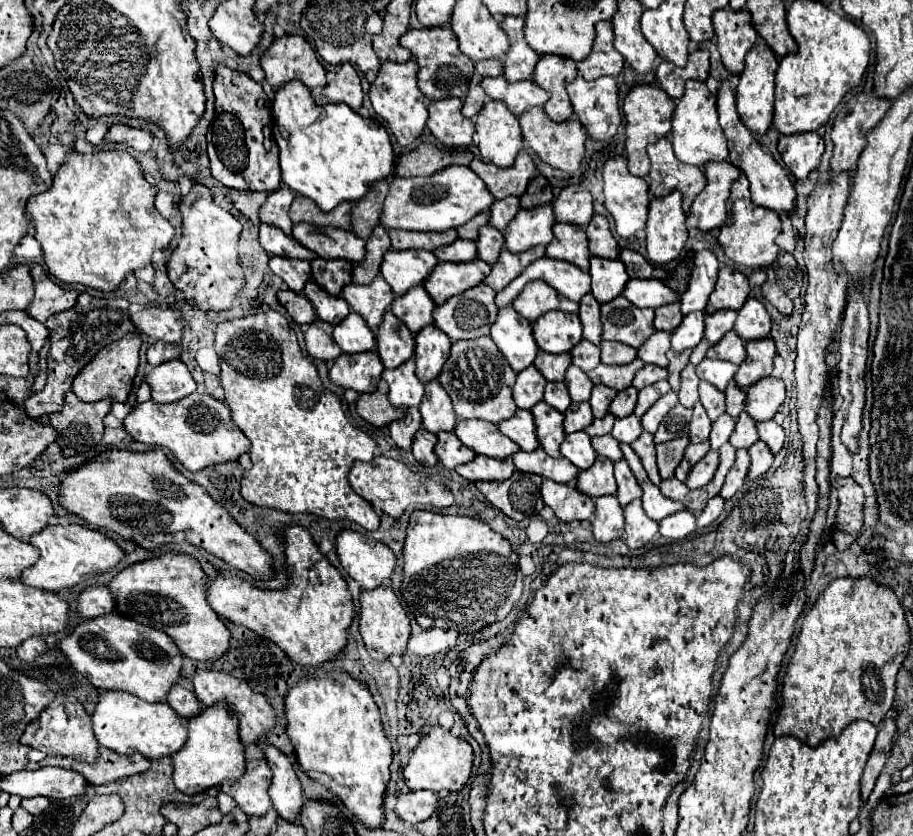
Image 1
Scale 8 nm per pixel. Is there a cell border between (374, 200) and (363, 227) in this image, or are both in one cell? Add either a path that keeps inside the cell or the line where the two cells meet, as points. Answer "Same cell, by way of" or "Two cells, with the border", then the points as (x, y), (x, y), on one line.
Same cell, by way of (372, 215)

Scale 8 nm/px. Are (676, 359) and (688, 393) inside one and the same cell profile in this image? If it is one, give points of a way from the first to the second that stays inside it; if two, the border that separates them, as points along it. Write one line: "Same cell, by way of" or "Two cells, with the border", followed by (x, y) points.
Two cells, with the border (677, 393), (680, 390), (682, 371), (689, 365), (689, 363)

